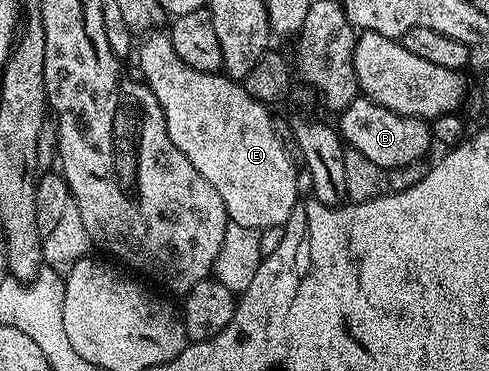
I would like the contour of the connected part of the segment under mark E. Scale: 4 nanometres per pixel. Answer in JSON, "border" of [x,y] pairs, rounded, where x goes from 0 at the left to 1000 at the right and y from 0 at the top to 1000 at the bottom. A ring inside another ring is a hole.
{"border":[[[315,78],[294,97],[297,105],[276,137],[280,170],[288,178],[286,210],[317,251],[325,283],[342,326],[342,358],[350,358],[350,380],[407,456],[431,499],[440,499],[440,520],[456,531],[456,553],[464,563],[470,593],[489,606],[505,606],[513,617],[540,625],[542,612],[581,615],[591,598],[595,574],[609,566],[607,472],[609,453],[599,450],[593,426],[579,412],[571,369],[558,345],[560,313],[550,313],[552,291],[532,278],[513,251],[501,245],[491,221],[479,218],[458,197],[434,191],[401,191],[382,178],[358,143],[344,92],[335,81]]]}

